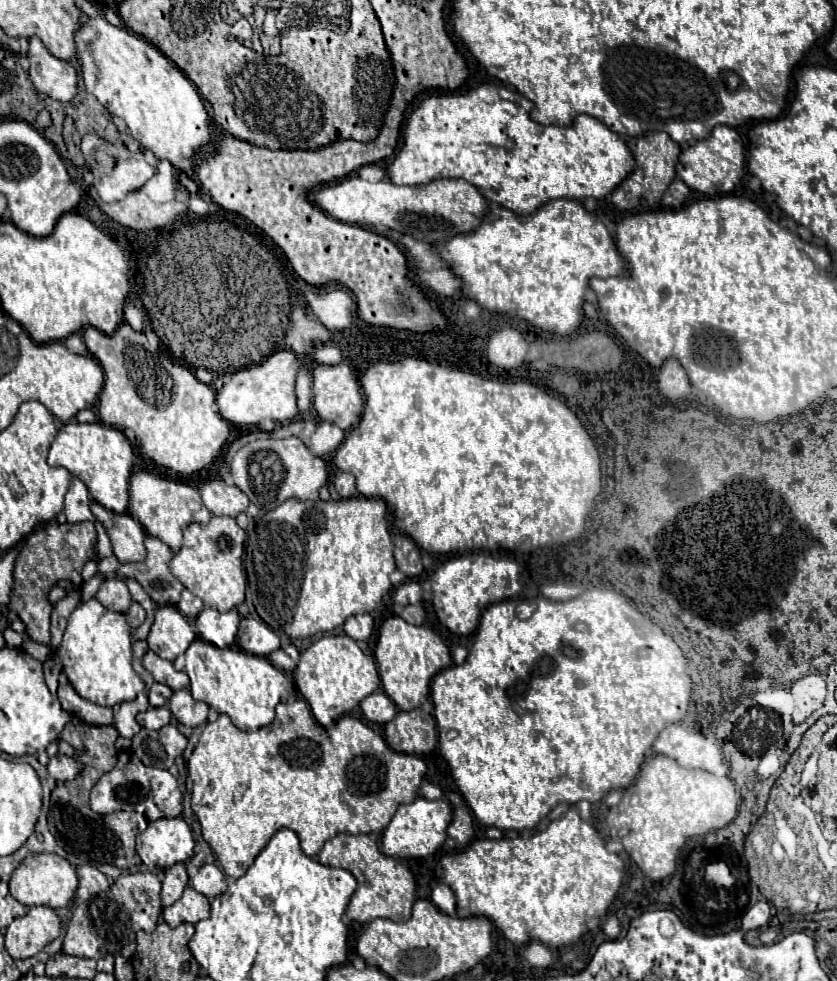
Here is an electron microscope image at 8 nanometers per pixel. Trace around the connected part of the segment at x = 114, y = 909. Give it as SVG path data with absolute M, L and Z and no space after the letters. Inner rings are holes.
M124 873L120 875L114 885L100 895L90 897L88 901L80 903L74 909L70 927L64 937L62 953L64 955L74 955L74 957L88 957L88 959L100 959L104 955L114 955L120 953L120 949L132 941L136 941L138 931L150 933L158 917L162 913L162 903L160 903L160 881L152 873Z

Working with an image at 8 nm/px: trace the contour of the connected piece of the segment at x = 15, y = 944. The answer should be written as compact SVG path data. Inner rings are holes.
M32 907L6 929L6 951L12 959L28 959L40 953L60 935L60 917L50 907Z

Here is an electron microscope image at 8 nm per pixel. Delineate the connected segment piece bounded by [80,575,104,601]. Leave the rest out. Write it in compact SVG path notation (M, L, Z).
M94 575L90 581L86 581L84 587L82 587L82 593L80 593L80 601L88 601L88 599L92 599L92 597L96 595L96 591L98 591L98 587L100 587L102 581L104 581L102 575Z

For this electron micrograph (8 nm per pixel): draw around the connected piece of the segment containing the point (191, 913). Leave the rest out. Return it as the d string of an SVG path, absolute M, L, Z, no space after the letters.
M190 885L184 889L182 897L168 909L164 909L164 919L170 927L178 927L180 923L198 923L210 917L210 903L208 899L194 891Z

